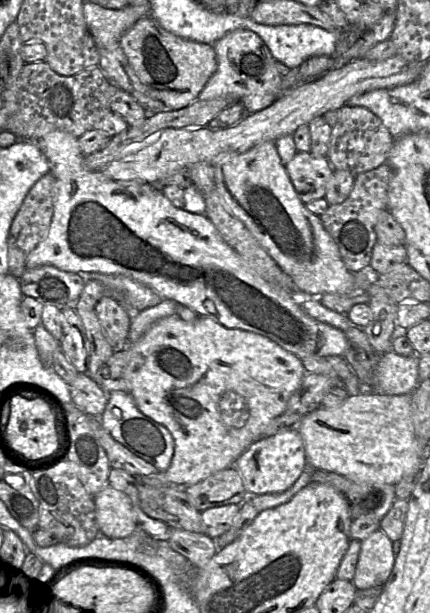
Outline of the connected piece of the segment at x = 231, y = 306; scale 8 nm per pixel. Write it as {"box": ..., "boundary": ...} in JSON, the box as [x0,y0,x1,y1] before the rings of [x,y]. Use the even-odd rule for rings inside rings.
{"box":[26,130,349,359],"boundary":[[[54,130],[36,141],[49,162],[56,180],[54,211],[45,238],[27,257],[26,269],[51,265],[73,273],[124,275],[226,328],[262,335],[299,359],[310,355],[345,356],[349,343],[345,333],[309,316],[292,293],[262,279],[220,236],[205,214],[174,206],[161,189],[137,180],[114,181],[102,171],[84,168],[84,154],[70,133]]]}

